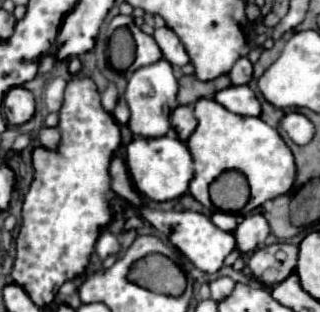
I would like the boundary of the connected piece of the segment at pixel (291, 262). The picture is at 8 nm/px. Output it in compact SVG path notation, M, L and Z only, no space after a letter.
M271 244L259 248L247 260L253 276L267 288L283 282L293 270L297 262L297 246L293 244Z

